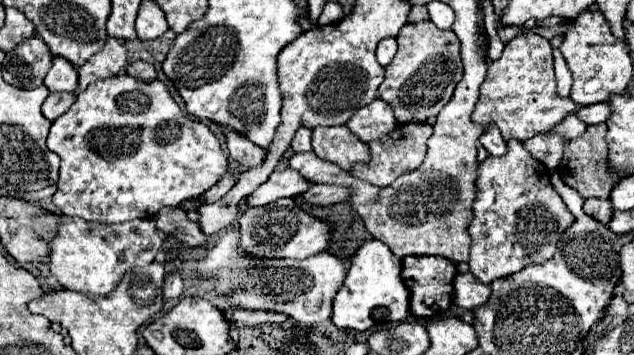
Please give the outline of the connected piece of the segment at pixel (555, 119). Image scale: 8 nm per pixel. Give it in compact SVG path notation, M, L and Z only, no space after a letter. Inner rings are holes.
M522 34L506 44L498 60L488 64L488 76L480 86L480 100L472 120L482 128L496 124L506 142L510 138L524 142L536 134L550 132L566 116L578 112L578 108L570 98L558 96L550 42L538 34Z

